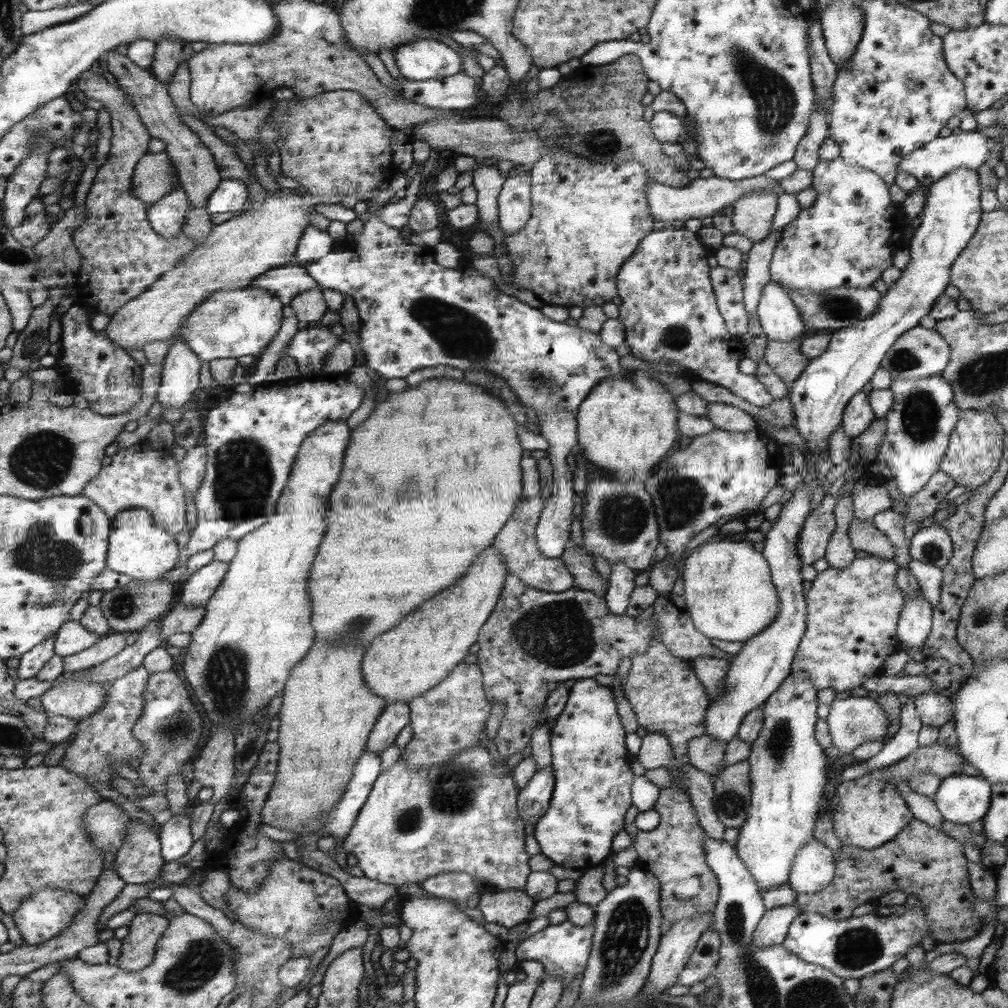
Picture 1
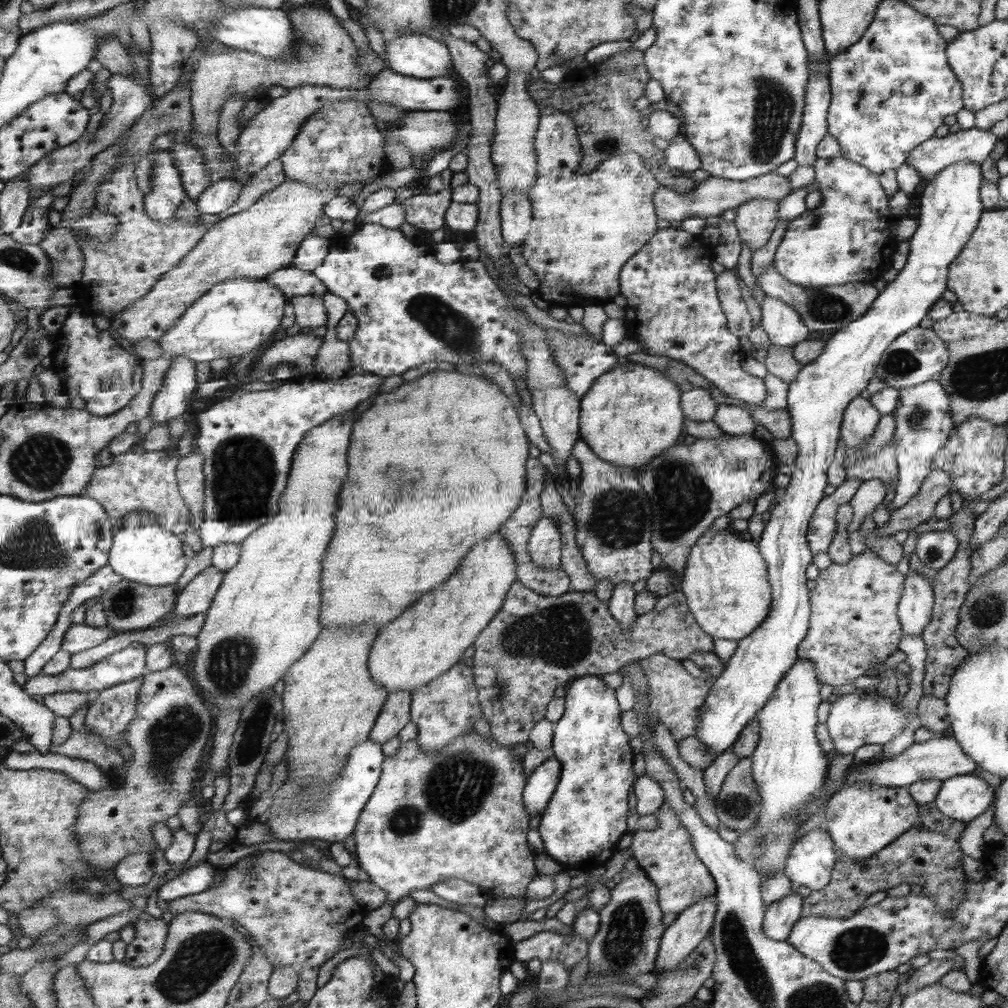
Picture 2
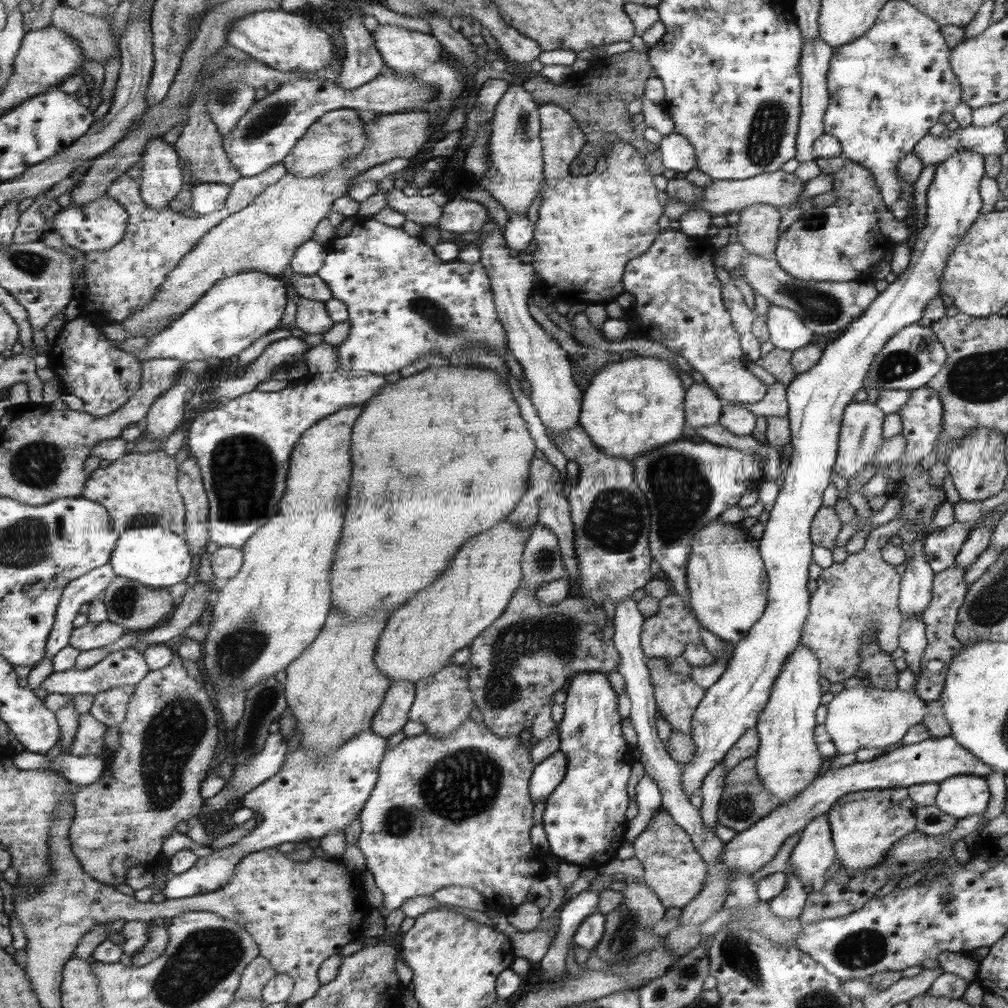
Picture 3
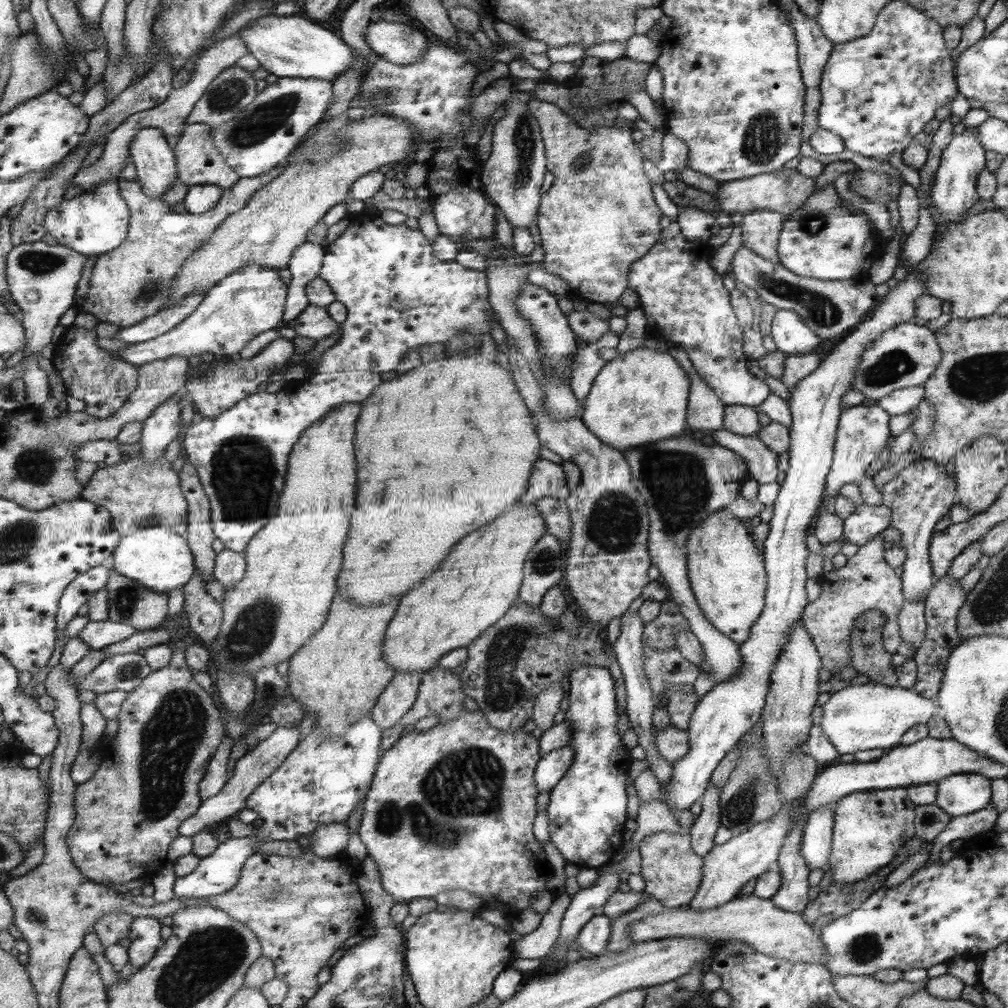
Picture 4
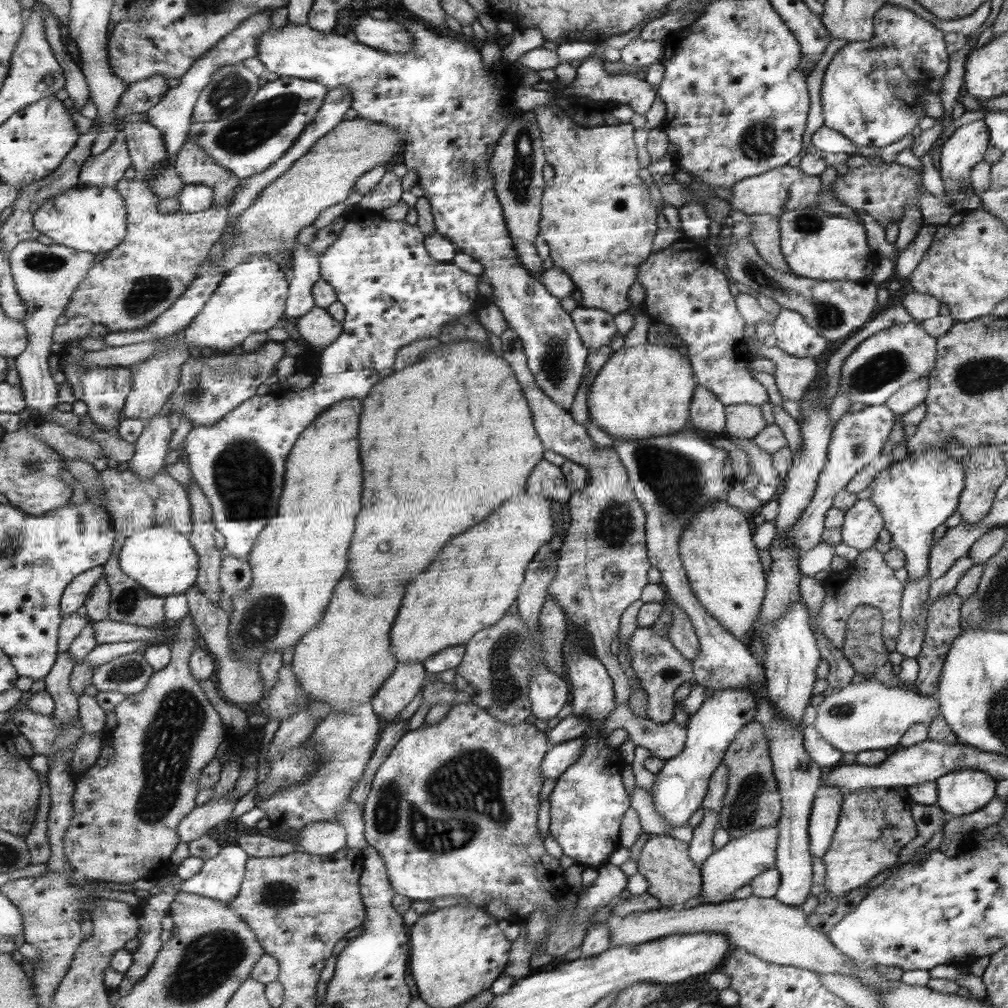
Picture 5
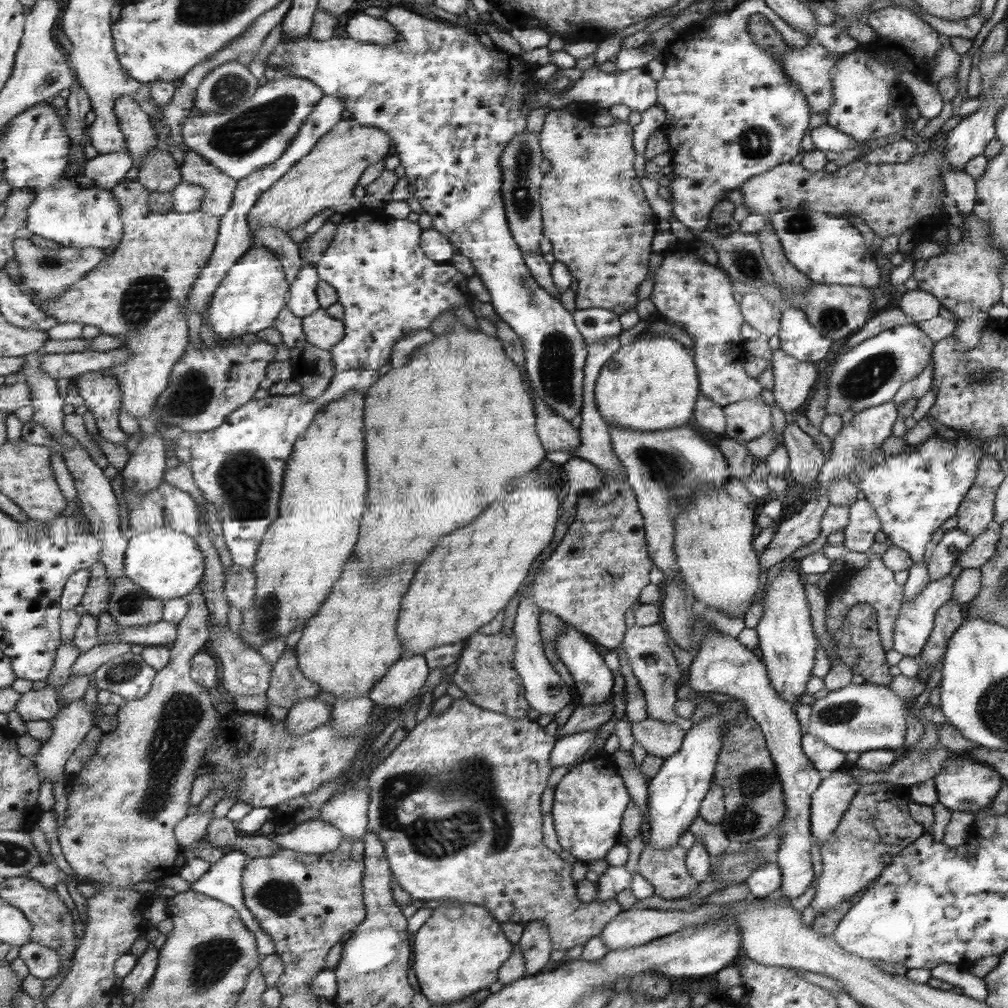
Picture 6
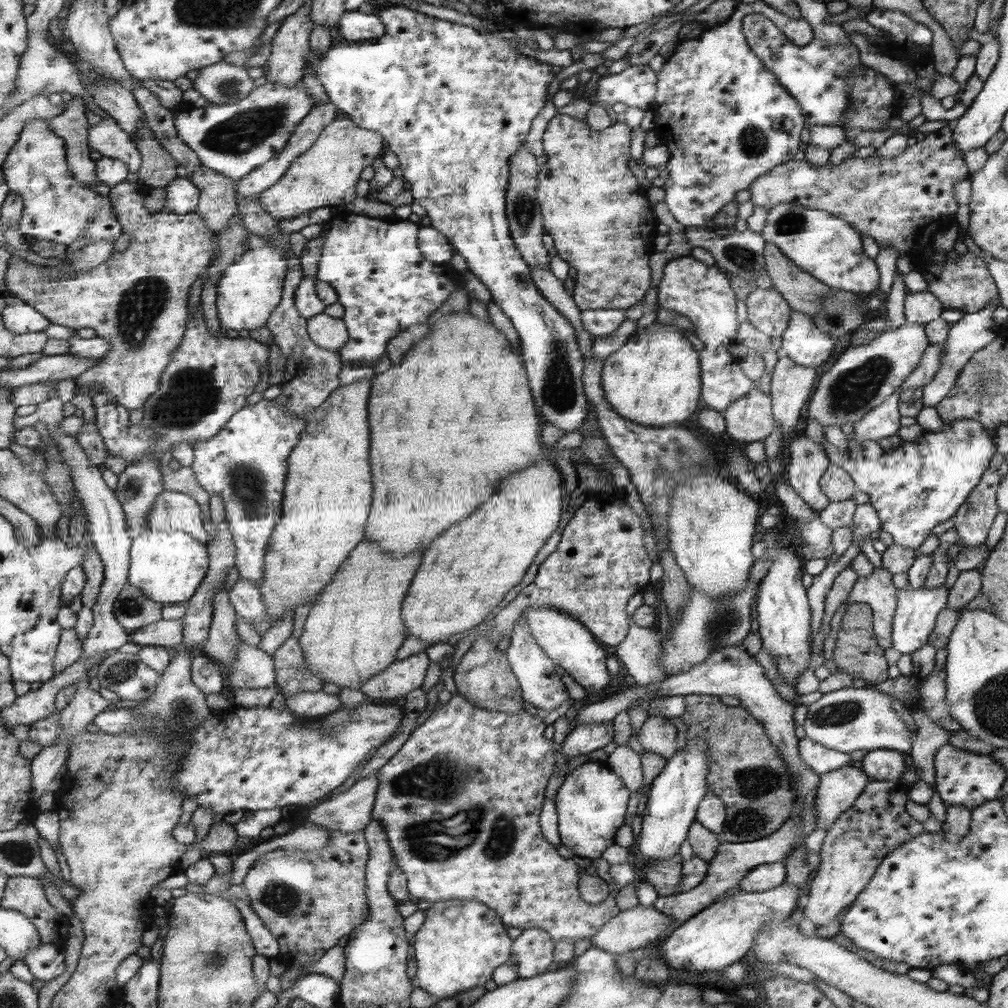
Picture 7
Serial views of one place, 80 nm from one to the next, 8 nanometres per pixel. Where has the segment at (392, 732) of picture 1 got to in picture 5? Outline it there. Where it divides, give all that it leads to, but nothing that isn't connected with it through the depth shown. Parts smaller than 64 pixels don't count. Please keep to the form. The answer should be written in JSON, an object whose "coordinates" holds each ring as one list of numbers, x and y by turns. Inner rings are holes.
{"coordinates":[[418,662,397,663,390,678,370,702,373,714,382,726,394,722,399,712,413,700,425,682,425,672,423,665]]}

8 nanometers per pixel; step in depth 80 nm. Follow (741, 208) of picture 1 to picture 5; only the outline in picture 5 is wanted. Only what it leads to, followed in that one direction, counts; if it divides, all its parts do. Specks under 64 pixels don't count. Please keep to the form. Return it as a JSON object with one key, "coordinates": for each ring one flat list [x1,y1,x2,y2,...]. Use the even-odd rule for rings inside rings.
{"coordinates":[[758,214,748,216,751,229,746,239,757,254,773,269,791,273,781,253,781,232,778,216]]}

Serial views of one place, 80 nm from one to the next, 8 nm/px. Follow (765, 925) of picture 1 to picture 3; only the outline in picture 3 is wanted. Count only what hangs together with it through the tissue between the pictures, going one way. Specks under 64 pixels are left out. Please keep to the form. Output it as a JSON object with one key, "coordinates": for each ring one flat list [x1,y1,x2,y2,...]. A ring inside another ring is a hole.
{"coordinates":[[790,870,785,872,788,880,786,888,781,895,769,901,768,904,773,917,781,920,793,920,801,915,807,894,803,891,803,882,800,878]]}

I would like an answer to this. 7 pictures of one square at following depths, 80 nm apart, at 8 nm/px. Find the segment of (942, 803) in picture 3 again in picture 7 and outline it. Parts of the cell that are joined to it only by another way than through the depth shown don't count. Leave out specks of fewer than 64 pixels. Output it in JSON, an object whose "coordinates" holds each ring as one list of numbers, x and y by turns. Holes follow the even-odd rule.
{"coordinates":[[945,743,934,756,935,792,945,805,961,806,969,811,999,798,1007,773,990,754,981,755,953,748]]}

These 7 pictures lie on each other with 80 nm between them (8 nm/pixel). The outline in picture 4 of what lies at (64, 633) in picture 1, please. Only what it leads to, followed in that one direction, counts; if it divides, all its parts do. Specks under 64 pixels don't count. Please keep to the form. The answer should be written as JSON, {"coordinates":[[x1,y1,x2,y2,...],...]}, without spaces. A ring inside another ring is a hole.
{"coordinates":[[110,618,104,621,89,621,89,624,78,634,78,637,94,650,105,650,107,646,127,640,139,630,129,624,118,623]]}

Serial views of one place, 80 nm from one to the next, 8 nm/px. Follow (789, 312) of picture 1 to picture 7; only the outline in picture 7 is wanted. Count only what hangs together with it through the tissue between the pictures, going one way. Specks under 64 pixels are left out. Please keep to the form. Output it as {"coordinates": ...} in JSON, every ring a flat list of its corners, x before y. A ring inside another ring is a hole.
{"coordinates":[[791,311,781,336,781,353,803,368,817,368,831,354,835,340,813,325,812,318]]}

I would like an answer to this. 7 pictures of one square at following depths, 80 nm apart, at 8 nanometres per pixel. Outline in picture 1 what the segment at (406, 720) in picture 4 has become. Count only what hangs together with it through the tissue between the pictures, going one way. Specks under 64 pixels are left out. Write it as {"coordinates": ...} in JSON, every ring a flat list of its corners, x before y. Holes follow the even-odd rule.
{"coordinates":[[464,661,455,666,435,687,430,688,424,694,416,696,408,702,409,720,412,735,411,740,400,749,400,758,407,765,407,769,415,769,417,766,443,765,453,760,454,756,470,746,477,746,479,734,485,729,485,721,489,718,491,704,483,690,483,672,477,663,466,664]]}

